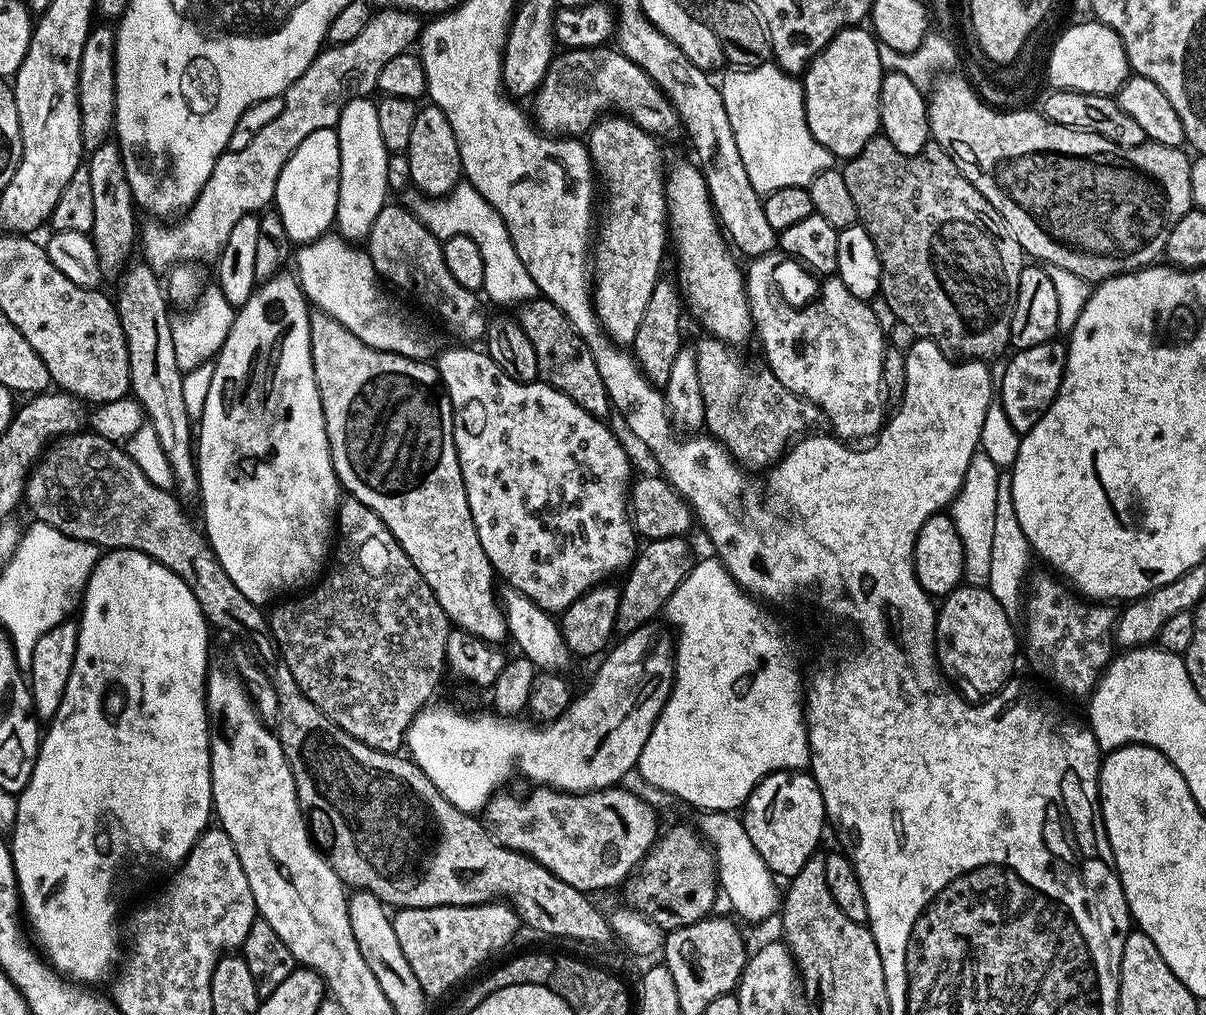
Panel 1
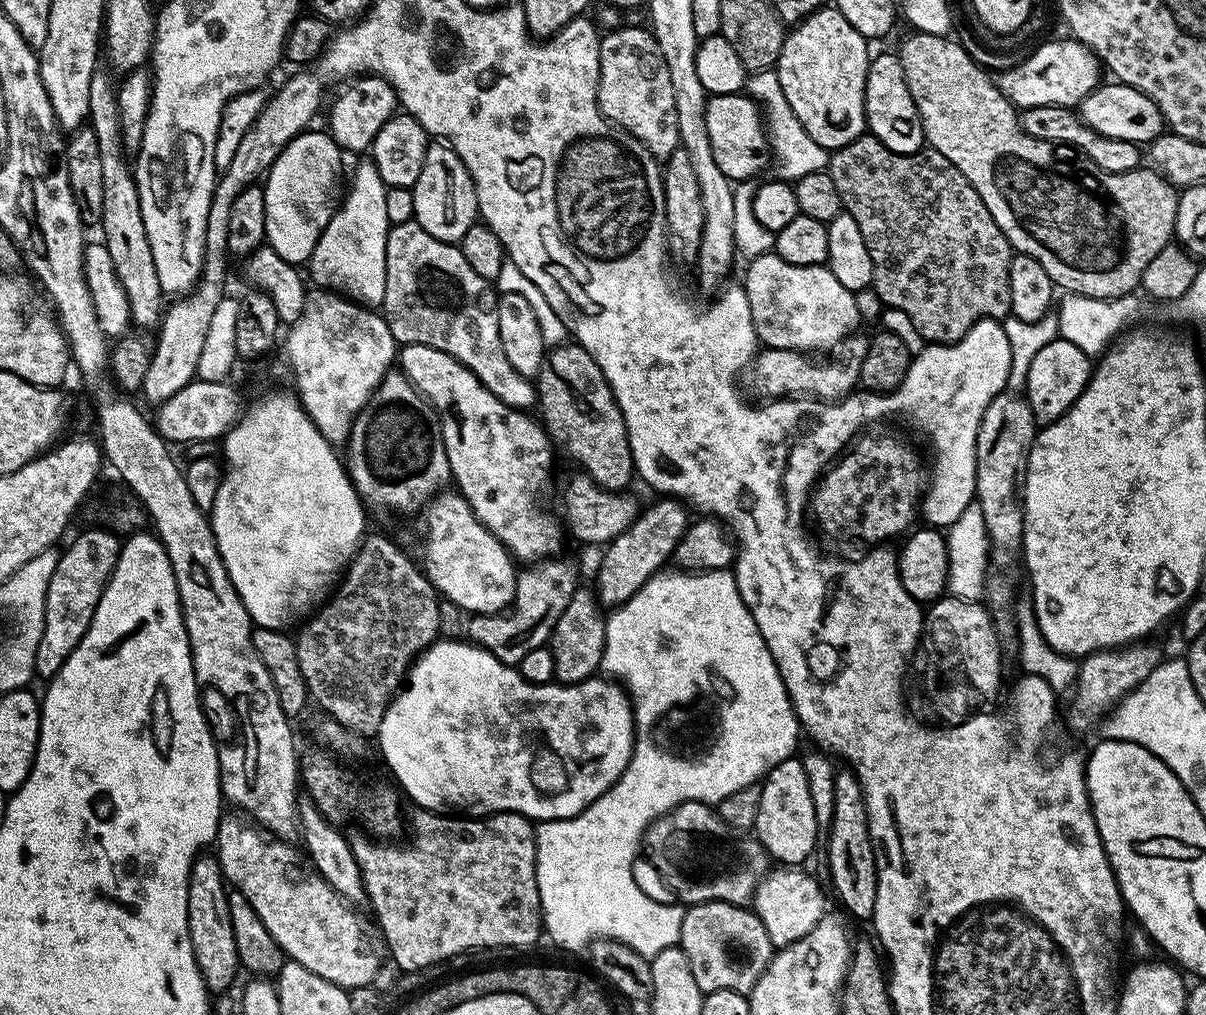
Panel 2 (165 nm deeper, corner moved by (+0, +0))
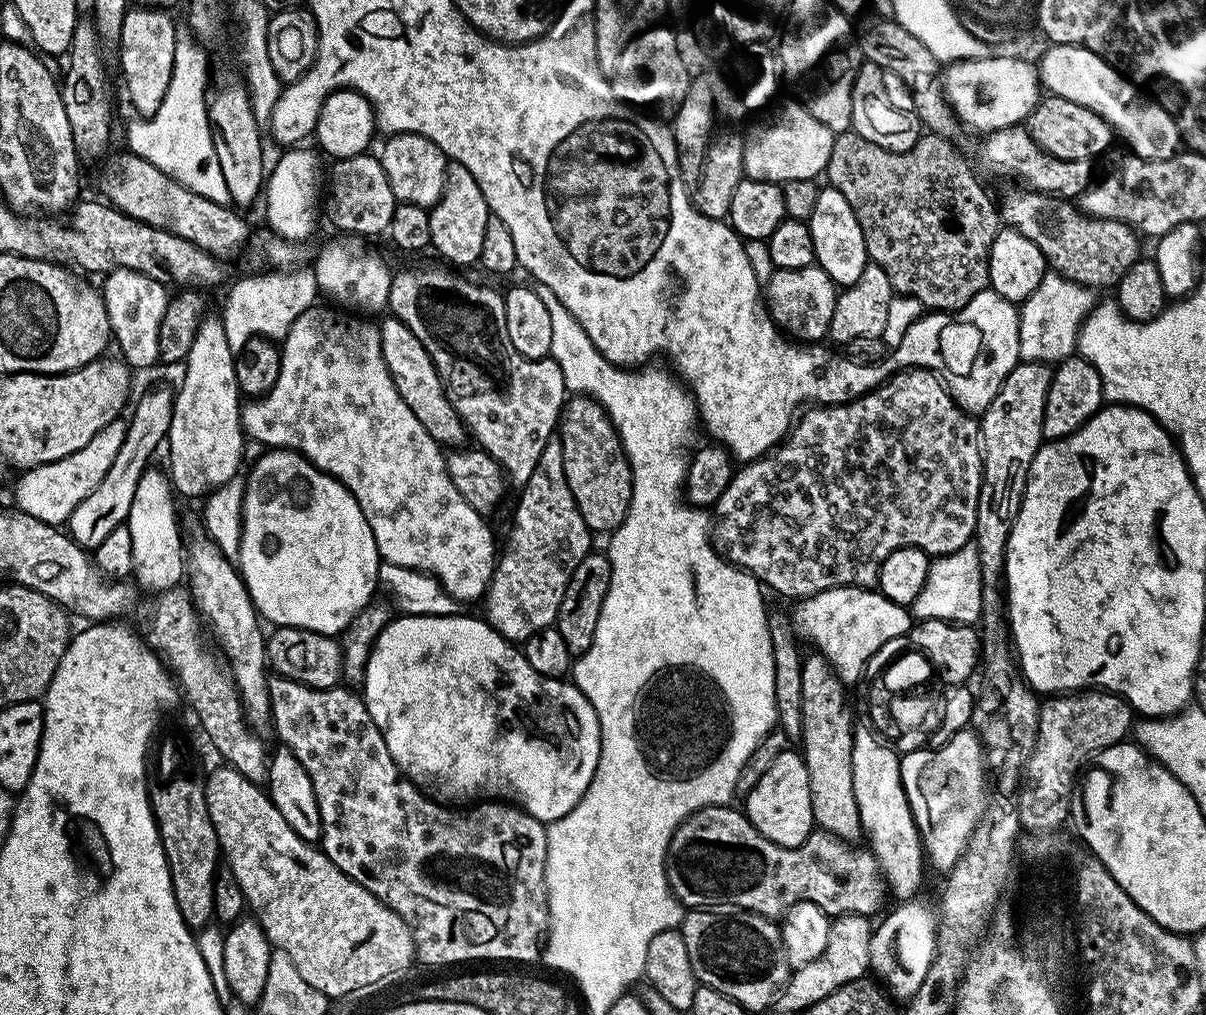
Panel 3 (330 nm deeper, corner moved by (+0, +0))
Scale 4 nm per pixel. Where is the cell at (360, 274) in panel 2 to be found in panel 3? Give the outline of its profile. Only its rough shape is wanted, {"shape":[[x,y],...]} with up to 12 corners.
{"shape":[[336,238],[316,287],[360,314],[388,308],[393,273],[363,243]]}

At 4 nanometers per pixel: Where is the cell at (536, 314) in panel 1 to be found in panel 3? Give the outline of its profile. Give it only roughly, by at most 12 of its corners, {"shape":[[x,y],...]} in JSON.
{"shape":[[592,397],[560,413],[566,482],[593,534],[630,510],[632,467]]}

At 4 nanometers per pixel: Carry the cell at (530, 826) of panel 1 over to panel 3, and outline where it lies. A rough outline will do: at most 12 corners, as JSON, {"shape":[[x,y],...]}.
{"shape":[[733,806],[666,849],[688,910],[875,917],[867,847],[814,830],[780,848]]}

